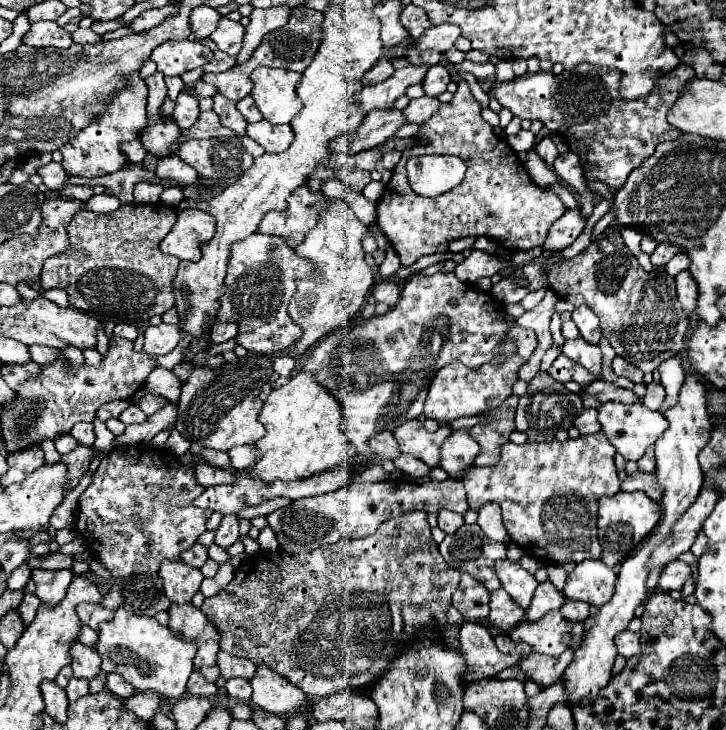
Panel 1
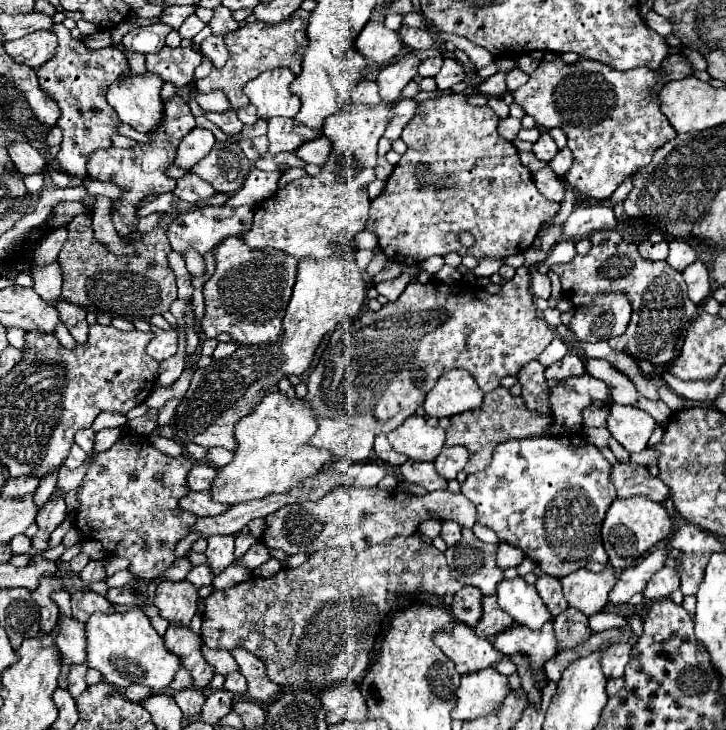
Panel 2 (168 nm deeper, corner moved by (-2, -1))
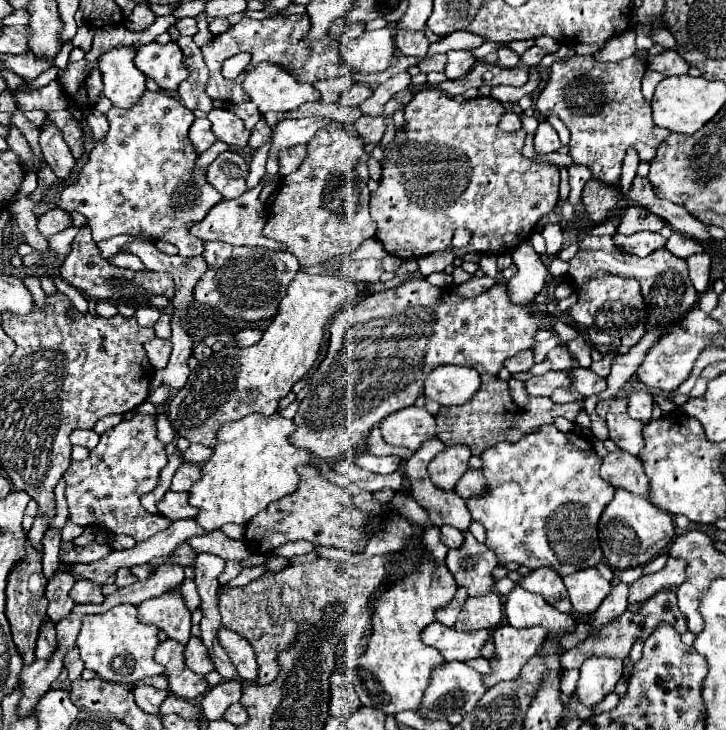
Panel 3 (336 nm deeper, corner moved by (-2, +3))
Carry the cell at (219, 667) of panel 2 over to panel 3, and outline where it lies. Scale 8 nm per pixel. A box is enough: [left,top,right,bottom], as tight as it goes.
[184,636,214,674]

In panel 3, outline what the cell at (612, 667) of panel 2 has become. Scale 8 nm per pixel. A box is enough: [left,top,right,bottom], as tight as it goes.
[576,656,622,706]

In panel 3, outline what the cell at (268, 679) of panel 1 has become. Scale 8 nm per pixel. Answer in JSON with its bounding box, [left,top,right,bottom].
[218,628,258,682]

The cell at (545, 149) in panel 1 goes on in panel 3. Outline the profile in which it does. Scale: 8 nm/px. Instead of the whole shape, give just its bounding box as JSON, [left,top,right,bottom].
[534,120,560,154]

